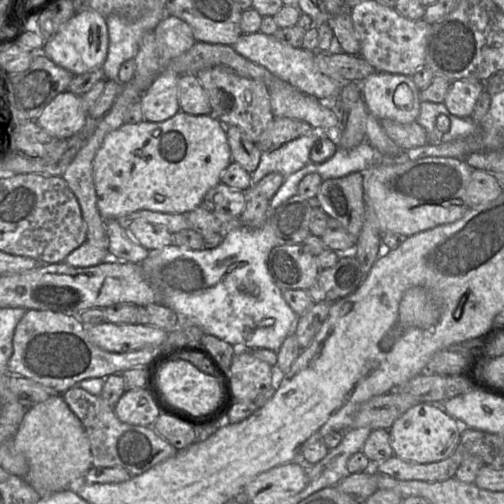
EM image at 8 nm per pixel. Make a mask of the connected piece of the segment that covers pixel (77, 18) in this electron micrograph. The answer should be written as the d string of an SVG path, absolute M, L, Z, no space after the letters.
M95 10L76 13L47 42L41 52L56 65L68 70L73 75L80 75L102 67L109 46L106 19Z

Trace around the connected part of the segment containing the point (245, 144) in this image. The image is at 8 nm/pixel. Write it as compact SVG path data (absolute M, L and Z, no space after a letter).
M225 127L232 161L240 164L248 173L253 173L260 163L261 150L239 127Z

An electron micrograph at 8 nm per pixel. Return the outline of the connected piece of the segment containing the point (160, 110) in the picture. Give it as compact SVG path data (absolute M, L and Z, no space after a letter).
M161 71L140 97L144 121L162 122L180 111L177 83L180 75Z

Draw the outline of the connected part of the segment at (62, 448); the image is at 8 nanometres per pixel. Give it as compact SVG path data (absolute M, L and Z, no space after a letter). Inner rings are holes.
M62 394L52 395L44 402L27 409L12 439L16 450L25 456L29 464L29 471L24 479L40 497L72 488L93 466L86 431Z

